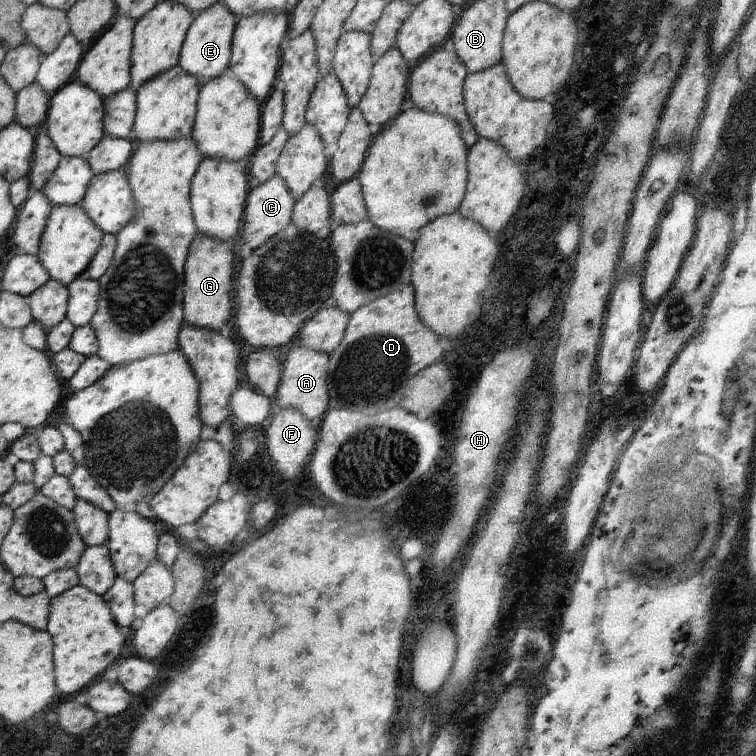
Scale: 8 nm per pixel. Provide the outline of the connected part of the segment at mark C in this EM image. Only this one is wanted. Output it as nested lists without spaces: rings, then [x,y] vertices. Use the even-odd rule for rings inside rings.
[[[276,175],[269,182],[260,184],[249,193],[248,208],[245,209],[244,228],[238,236],[238,242],[250,246],[252,252],[260,249],[269,239],[277,236],[292,223],[292,212],[297,199],[289,190],[288,182]]]

